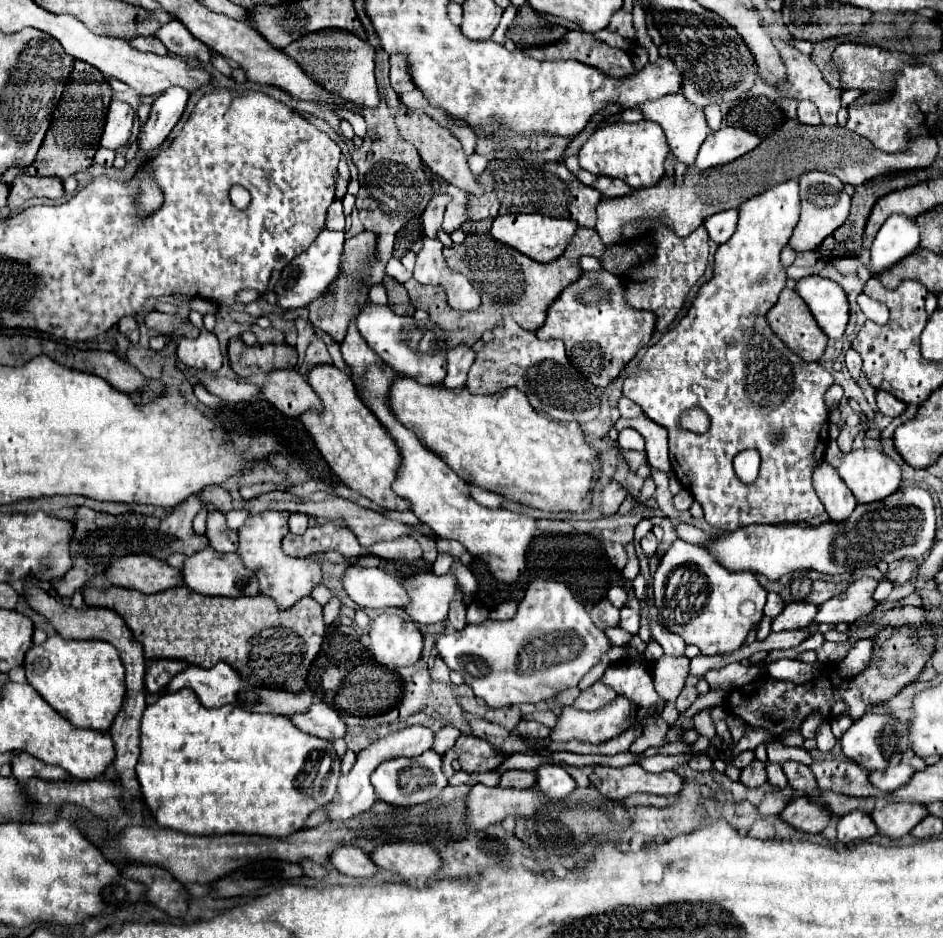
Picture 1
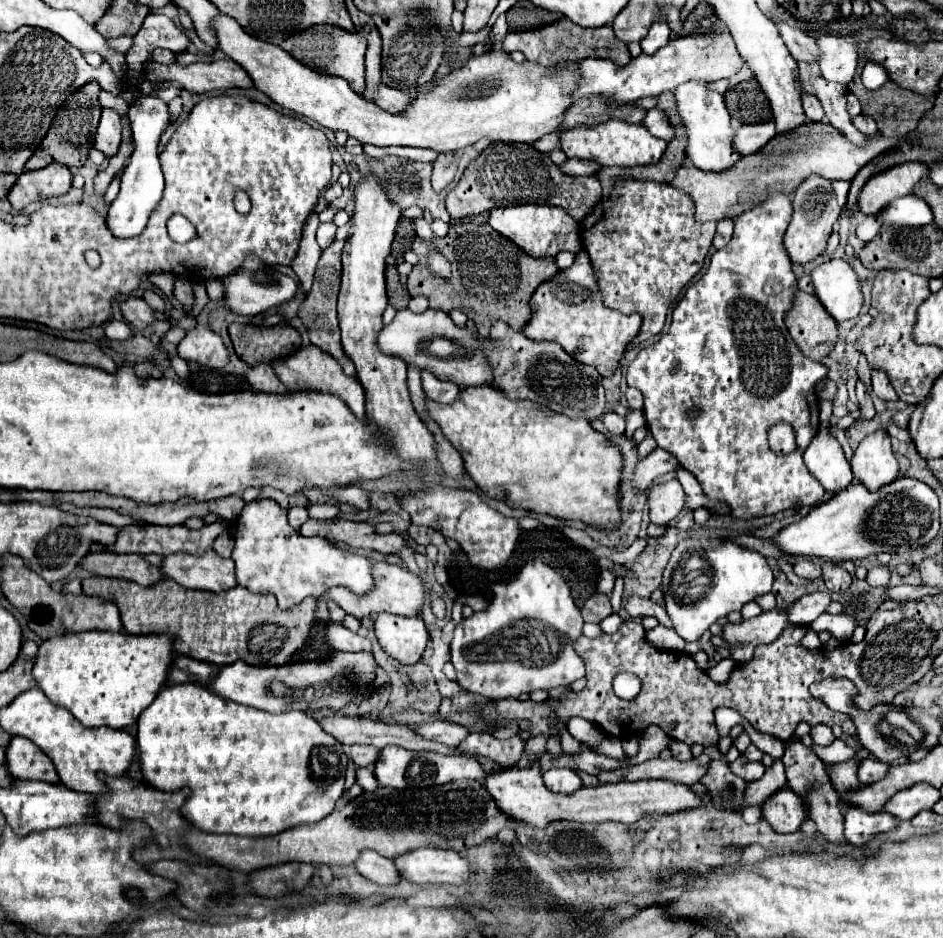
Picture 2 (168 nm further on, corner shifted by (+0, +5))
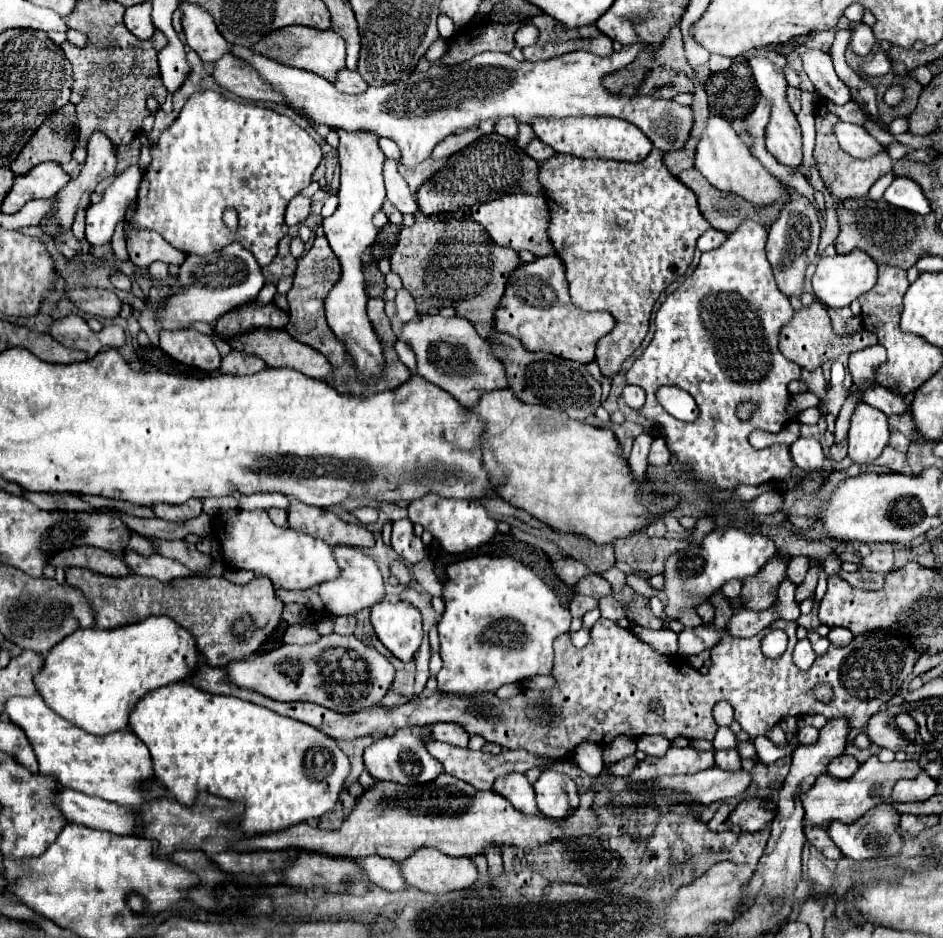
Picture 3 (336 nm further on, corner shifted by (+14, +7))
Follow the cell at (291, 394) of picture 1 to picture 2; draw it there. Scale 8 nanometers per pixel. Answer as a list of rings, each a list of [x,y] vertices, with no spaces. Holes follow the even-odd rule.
[[[260,364],[256,368],[248,368],[246,378],[254,390],[272,392],[272,394],[286,394],[284,384],[278,380],[278,376],[270,364]]]

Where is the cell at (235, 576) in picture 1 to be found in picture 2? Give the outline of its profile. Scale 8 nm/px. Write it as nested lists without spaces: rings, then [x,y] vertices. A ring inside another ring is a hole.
[[[212,548],[200,556],[186,552],[170,554],[162,562],[162,572],[180,586],[192,590],[208,590],[218,594],[236,586],[234,560],[218,556]]]

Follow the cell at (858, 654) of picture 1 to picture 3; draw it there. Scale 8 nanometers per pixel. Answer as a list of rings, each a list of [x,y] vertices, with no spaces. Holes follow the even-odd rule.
[[[844,628],[830,630],[830,634],[828,634],[828,640],[830,640],[830,644],[834,644],[834,646],[846,646],[852,638],[854,638],[854,636],[852,636],[848,630],[844,630]]]

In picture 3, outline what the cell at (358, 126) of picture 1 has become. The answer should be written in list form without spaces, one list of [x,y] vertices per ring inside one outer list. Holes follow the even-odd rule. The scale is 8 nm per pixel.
[[[380,138],[380,148],[386,154],[386,158],[394,158],[400,160],[400,150],[396,148],[396,142],[392,142],[390,138]]]

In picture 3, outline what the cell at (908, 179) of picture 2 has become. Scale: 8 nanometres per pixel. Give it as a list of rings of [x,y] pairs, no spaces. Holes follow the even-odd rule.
[[[816,104],[816,146],[814,146],[814,160],[820,172],[820,178],[824,180],[826,188],[832,192],[832,196],[840,198],[858,198],[858,196],[866,196],[870,186],[884,176],[888,170],[892,170],[892,160],[886,152],[876,154],[868,160],[856,160],[848,154],[844,154],[844,150],[840,150],[836,134],[834,134],[834,126],[840,122],[840,118],[836,114],[832,114],[826,104]]]

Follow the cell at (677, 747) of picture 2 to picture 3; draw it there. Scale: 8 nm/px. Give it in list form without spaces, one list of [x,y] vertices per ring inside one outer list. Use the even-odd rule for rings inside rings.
[[[644,736],[638,738],[638,750],[642,750],[648,756],[664,756],[670,748],[670,742],[664,736]]]

